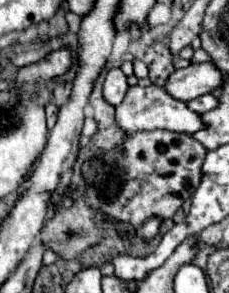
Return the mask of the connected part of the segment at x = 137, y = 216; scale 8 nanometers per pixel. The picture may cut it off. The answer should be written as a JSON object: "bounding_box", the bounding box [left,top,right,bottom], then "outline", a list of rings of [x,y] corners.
{"bounding_box":[83,131,205,235],"outline":[[[141,131],[127,135],[119,147],[83,163],[87,181],[83,199],[91,209],[105,213],[109,221],[125,225],[125,235],[131,235],[151,217],[171,219],[181,209],[201,183],[201,161],[205,155],[205,147],[185,133]]]}

